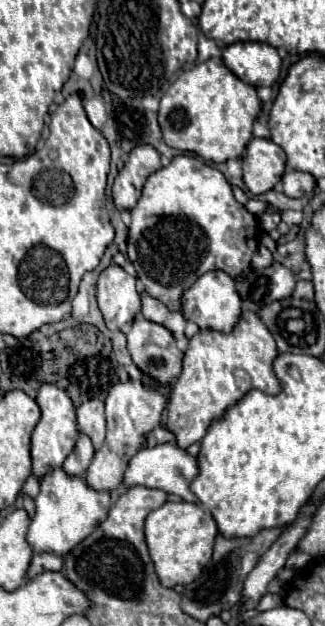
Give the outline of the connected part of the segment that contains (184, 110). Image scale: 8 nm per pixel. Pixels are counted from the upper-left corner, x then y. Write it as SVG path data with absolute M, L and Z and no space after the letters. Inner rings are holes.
M209 58L185 70L169 86L159 106L159 126L167 146L183 152L195 152L211 162L227 162L241 158L247 142L251 140L251 128L259 116L261 100L253 86L241 82L221 58Z

